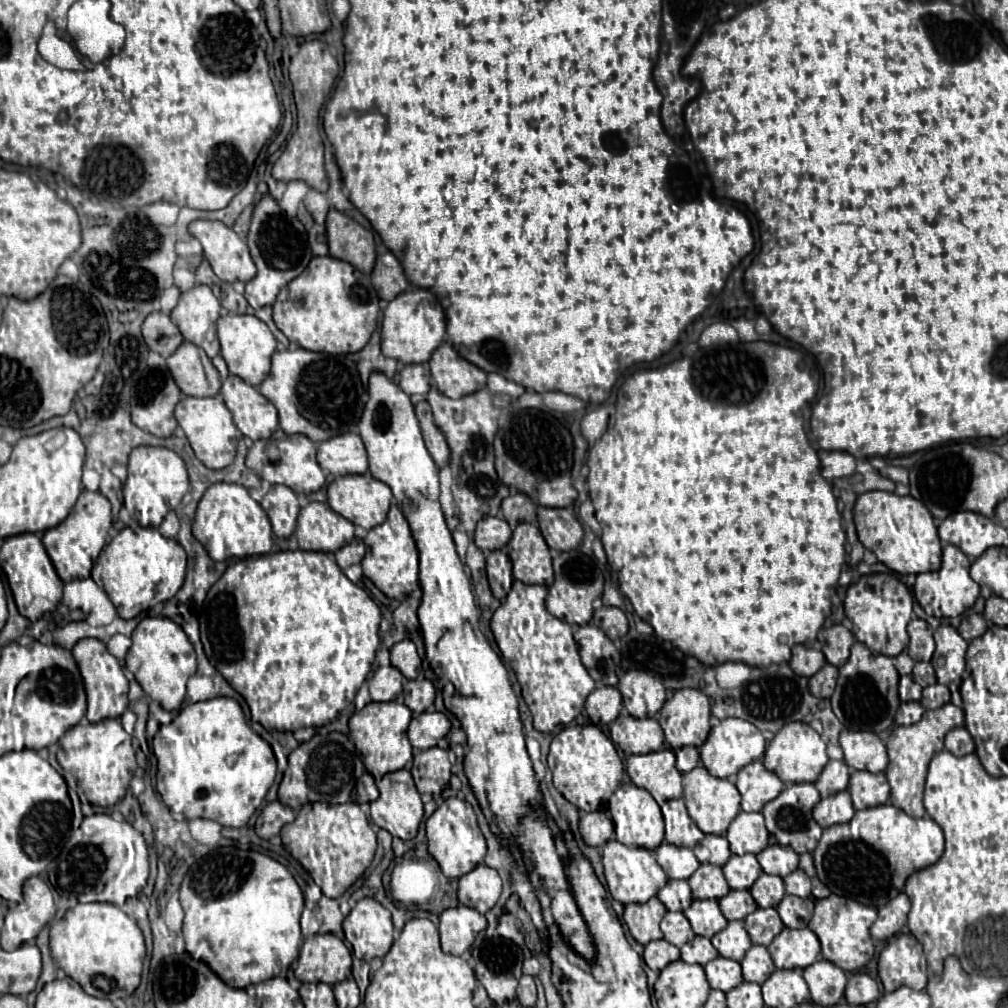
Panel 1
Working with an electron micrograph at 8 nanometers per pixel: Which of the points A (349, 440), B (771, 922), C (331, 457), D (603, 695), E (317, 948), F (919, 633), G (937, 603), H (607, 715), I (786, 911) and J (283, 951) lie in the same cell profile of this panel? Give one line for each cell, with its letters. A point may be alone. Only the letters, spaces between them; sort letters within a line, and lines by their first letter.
A C
B
D H
E
F
G
I
J

